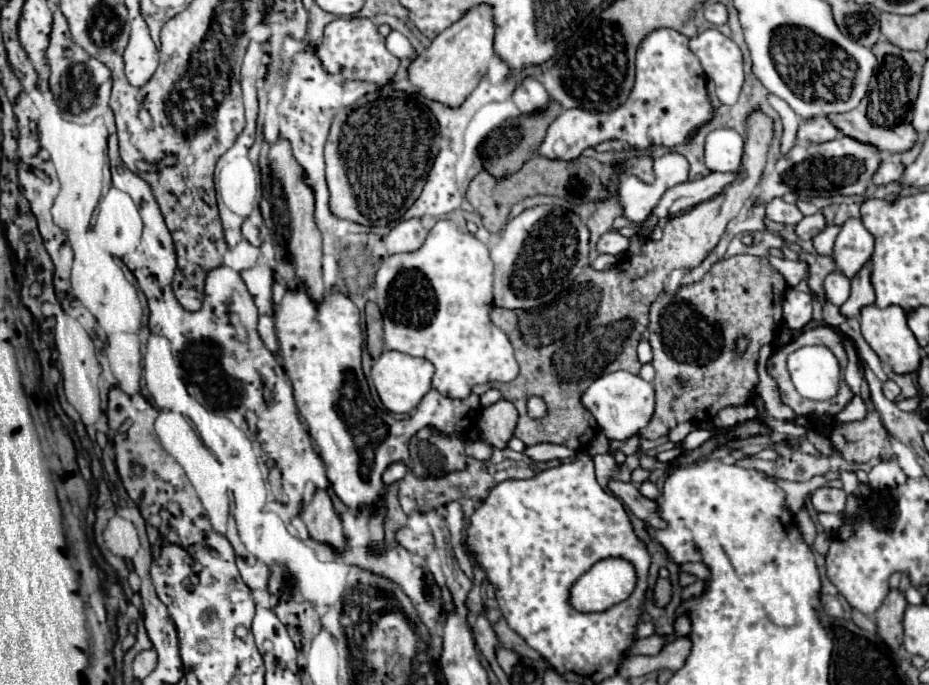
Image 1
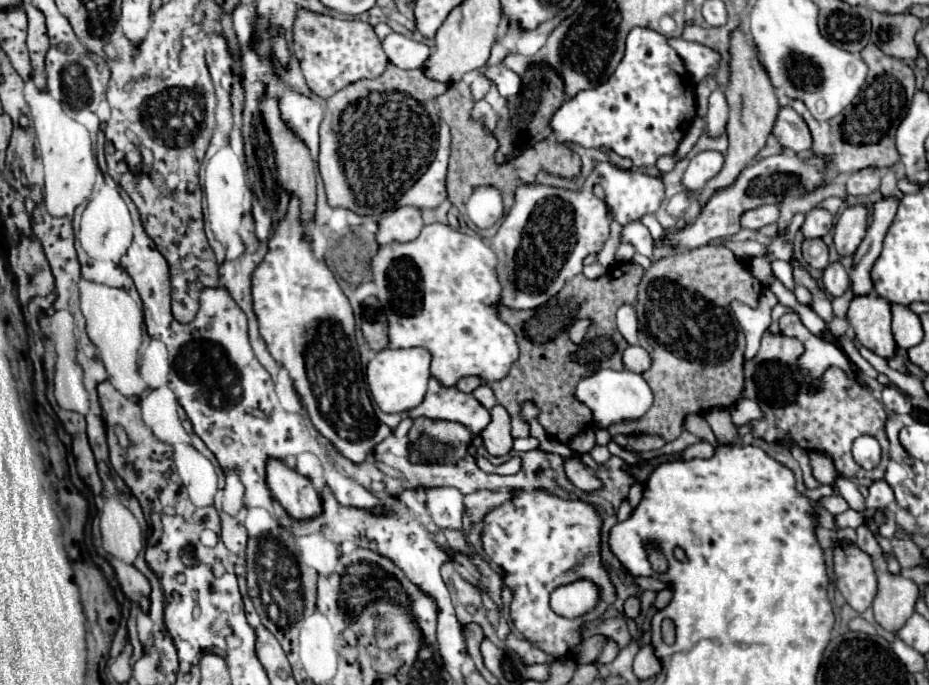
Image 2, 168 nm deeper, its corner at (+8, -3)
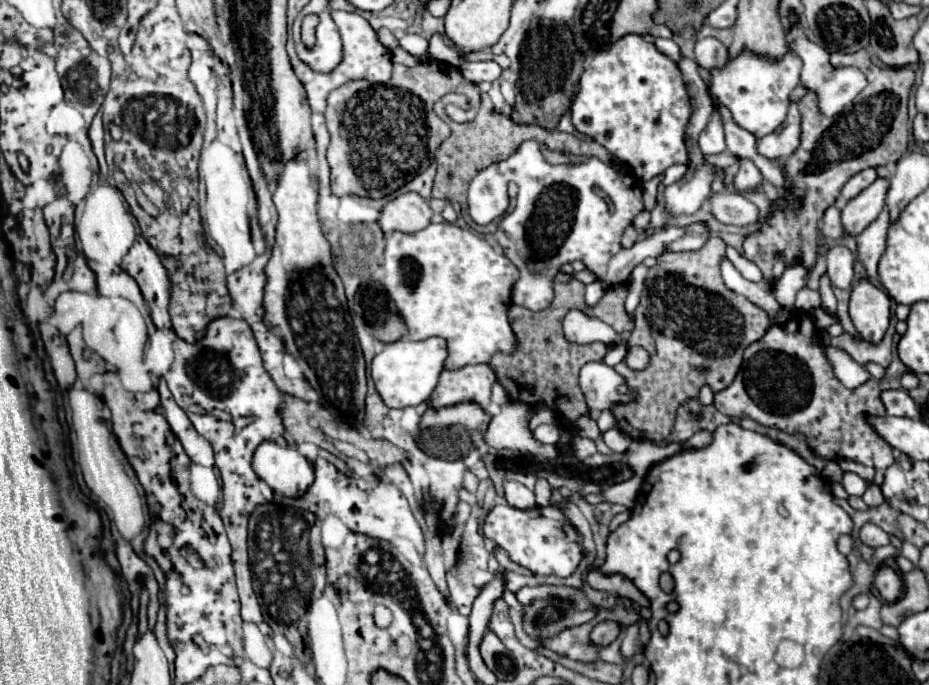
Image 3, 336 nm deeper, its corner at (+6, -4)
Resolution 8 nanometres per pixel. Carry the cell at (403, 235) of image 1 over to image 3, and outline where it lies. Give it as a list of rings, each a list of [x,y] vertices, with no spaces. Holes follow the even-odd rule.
[[[406,192],[390,200],[382,208],[382,216],[378,222],[384,234],[390,234],[394,230],[412,234],[426,228],[430,224],[430,218],[432,218],[432,208],[428,206],[428,202],[420,198],[420,194],[416,192]]]

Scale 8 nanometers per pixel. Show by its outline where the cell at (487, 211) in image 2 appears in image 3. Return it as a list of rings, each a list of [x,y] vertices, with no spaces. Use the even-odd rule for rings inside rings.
[[[536,140],[522,142],[510,158],[496,164],[490,164],[488,168],[480,170],[474,178],[478,182],[472,180],[470,190],[468,190],[470,218],[476,224],[490,224],[492,220],[502,216],[500,228],[516,242],[518,254],[522,256],[522,260],[526,260],[526,264],[520,266],[520,280],[512,288],[512,302],[520,304],[524,308],[530,308],[530,310],[544,310],[552,302],[552,298],[554,298],[552,280],[554,280],[560,264],[580,260],[580,262],[584,262],[586,270],[594,272],[598,278],[604,278],[608,260],[622,248],[620,238],[622,238],[624,230],[632,224],[634,216],[644,210],[642,188],[636,182],[636,178],[632,178],[630,174],[622,174],[614,166],[604,164],[598,158],[588,158],[588,160],[578,162],[578,164],[552,166],[544,160],[544,154],[542,154]],[[496,171],[508,171],[507,174],[510,174],[512,180],[518,184],[516,208],[514,208],[514,212],[510,212],[506,216],[502,216],[502,214],[508,208],[508,182],[512,182],[512,180],[496,180]],[[594,188],[600,188],[612,200],[612,204],[614,204],[612,212],[608,210],[606,200],[594,192]]]

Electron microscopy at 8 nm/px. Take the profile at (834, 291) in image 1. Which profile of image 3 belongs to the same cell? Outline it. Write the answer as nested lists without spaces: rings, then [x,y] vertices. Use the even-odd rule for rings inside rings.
[[[832,244],[828,248],[828,276],[830,282],[842,290],[852,288],[852,278],[854,278],[854,254],[842,246],[842,244]]]

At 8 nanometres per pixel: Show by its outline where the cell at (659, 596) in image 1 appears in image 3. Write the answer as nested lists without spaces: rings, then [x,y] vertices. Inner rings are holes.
[[[602,622],[592,630],[592,642],[594,644],[610,644],[616,640],[620,632],[620,626],[616,622]]]

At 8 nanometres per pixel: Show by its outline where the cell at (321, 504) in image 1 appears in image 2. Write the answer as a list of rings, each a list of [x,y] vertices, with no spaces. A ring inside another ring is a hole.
[[[268,461],[266,479],[270,491],[290,517],[302,521],[318,517],[322,513],[322,503],[312,487],[312,481],[302,477],[296,469],[288,467],[282,461]]]

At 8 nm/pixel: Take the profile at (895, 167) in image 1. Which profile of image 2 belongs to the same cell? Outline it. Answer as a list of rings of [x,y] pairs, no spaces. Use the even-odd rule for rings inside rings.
[[[866,167],[866,169],[860,169],[860,171],[852,173],[846,187],[848,187],[850,195],[870,195],[880,187],[880,179],[882,179],[880,169]]]

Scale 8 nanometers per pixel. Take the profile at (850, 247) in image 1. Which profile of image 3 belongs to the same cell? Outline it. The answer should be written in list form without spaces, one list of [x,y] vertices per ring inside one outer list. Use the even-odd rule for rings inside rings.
[[[876,178],[876,182],[872,182],[858,196],[854,196],[842,210],[842,224],[846,232],[858,234],[870,222],[874,222],[886,204],[886,192],[888,178]]]

